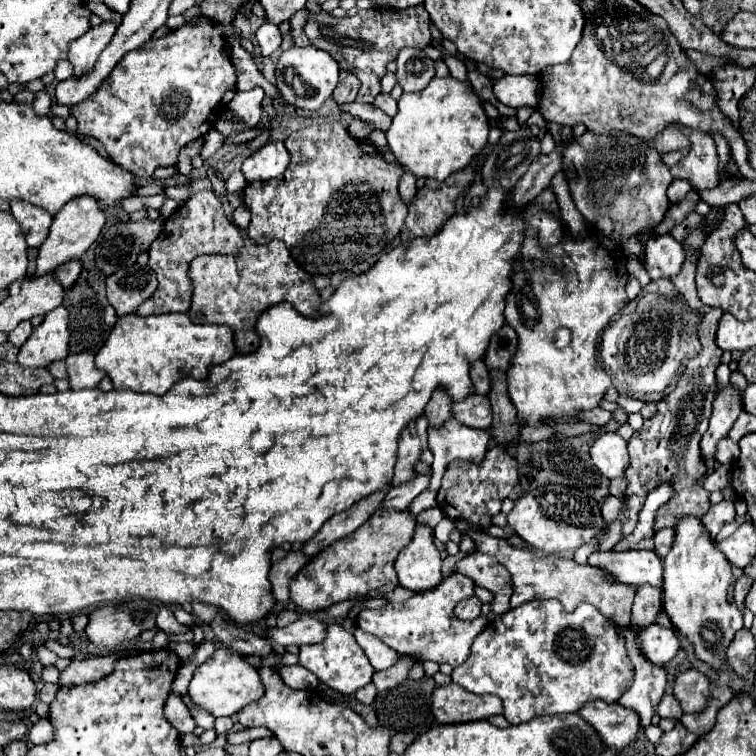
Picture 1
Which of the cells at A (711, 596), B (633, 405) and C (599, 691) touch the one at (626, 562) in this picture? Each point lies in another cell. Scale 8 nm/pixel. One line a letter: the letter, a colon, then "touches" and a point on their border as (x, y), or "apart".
A: touches (662, 574)
B: apart
C: apart

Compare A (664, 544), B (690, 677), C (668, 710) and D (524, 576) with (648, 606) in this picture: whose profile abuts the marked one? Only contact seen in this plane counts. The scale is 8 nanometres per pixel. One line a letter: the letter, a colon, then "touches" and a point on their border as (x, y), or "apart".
A: apart
B: apart
C: apart
D: touches (632, 605)

